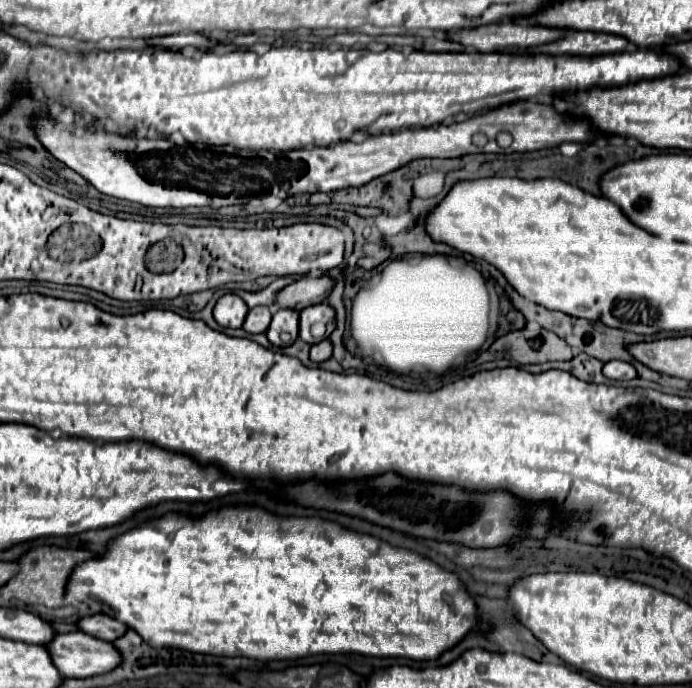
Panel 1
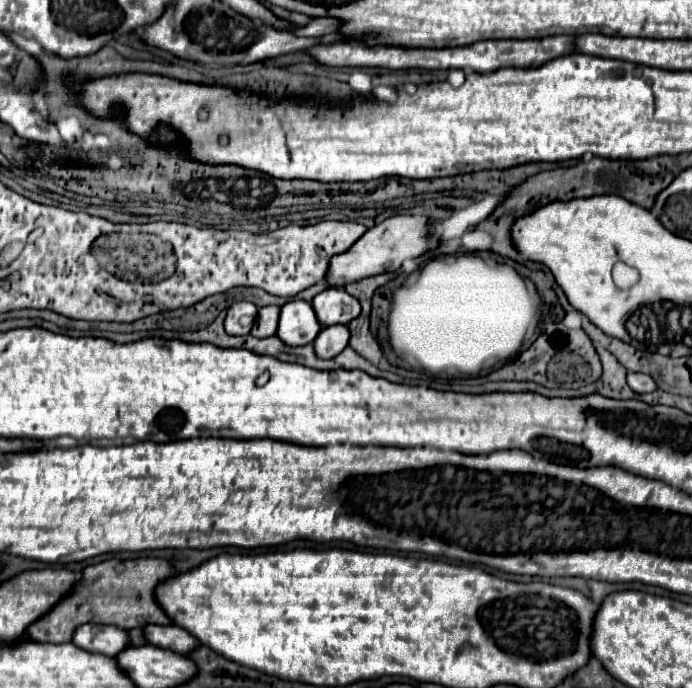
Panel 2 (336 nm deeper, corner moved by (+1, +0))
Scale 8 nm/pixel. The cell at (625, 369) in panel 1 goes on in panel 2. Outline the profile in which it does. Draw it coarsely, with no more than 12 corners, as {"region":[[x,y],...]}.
{"region":[[628,373],[628,385],[636,393],[656,391],[652,377]]}

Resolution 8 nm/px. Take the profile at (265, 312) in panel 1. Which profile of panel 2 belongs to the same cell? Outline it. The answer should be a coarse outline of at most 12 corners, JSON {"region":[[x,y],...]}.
{"region":[[262,307],[250,333],[276,335],[280,307]]}

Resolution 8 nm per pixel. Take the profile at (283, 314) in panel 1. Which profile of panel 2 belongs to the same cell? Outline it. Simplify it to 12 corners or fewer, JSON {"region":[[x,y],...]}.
{"region":[[308,301],[282,307],[278,337],[308,345],[322,325]]}

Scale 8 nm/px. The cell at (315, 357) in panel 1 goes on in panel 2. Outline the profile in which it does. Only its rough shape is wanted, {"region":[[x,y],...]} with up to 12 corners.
{"region":[[330,325],[314,339],[320,359],[336,357],[350,341],[346,325]]}

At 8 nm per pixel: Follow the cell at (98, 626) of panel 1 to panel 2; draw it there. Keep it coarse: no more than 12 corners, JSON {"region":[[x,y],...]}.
{"region":[[148,625],[148,643],[188,655],[200,647],[184,627]]}

